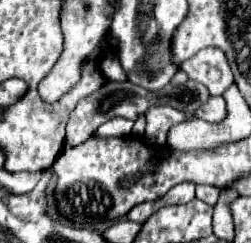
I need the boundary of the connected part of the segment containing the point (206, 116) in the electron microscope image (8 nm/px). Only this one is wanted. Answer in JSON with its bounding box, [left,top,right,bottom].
[194,96,226,122]

